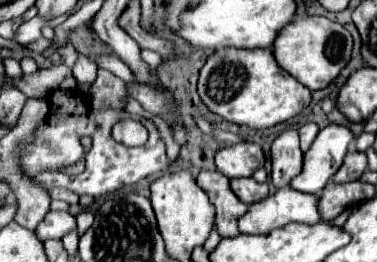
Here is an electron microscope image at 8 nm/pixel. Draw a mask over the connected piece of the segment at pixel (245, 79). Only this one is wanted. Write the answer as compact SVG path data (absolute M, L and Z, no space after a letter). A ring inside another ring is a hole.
M217 49L199 73L197 91L211 113L251 129L283 123L311 101L311 91L277 65L271 49Z

